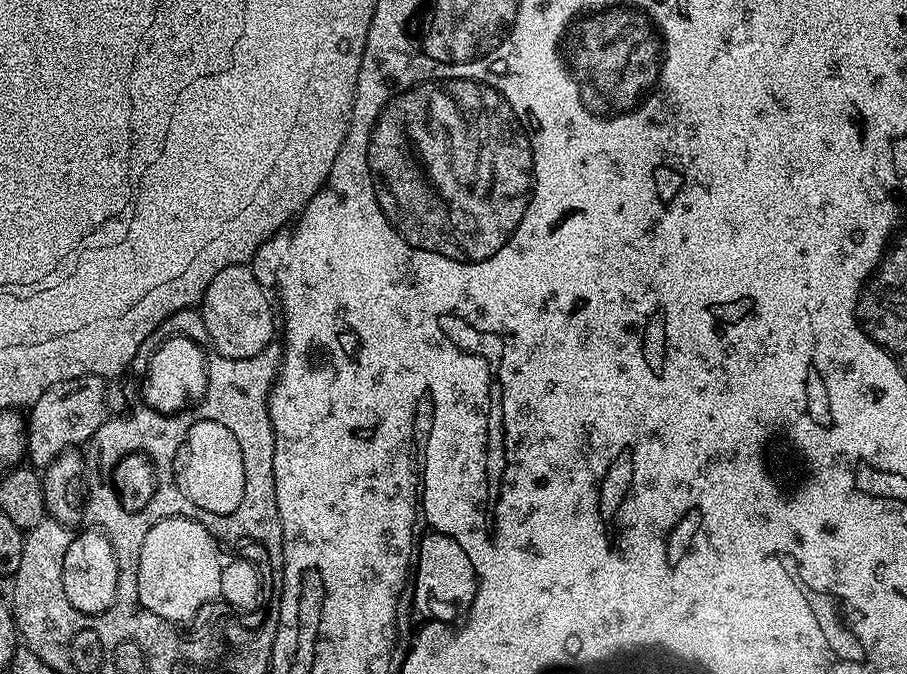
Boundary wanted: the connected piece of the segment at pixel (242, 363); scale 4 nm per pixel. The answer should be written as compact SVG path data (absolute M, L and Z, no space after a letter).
M269 346L254 357L245 360L231 360L217 354L207 357L207 393L199 405L199 415L205 420L213 420L222 423L234 434L241 444L242 458L245 462L245 494L242 497L241 505L228 516L212 516L211 529L215 537L221 543L230 545L234 540L251 540L257 548L263 552L268 565L274 565L279 558L283 557L282 550L282 528L278 518L278 498L274 494L274 450L276 439L274 438L274 426L270 422L268 413L268 393L271 392L273 384L276 383L276 374L280 370L279 351Z

